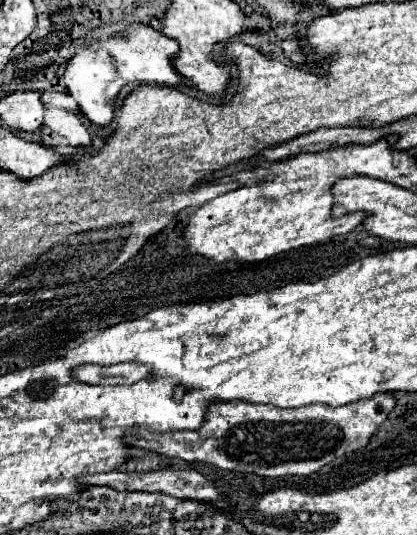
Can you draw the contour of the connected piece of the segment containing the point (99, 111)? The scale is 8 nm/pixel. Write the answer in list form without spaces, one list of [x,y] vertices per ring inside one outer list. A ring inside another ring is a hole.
[[[130,23],[122,35],[102,37],[98,41],[78,47],[78,53],[66,63],[64,83],[68,93],[76,99],[84,117],[94,125],[108,125],[112,119],[112,101],[128,83],[158,83],[178,85],[180,75],[172,67],[172,55],[178,43],[158,29],[144,23]]]

